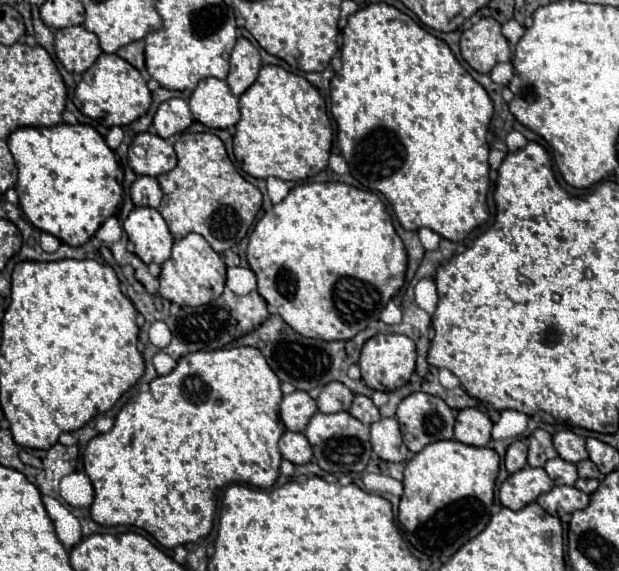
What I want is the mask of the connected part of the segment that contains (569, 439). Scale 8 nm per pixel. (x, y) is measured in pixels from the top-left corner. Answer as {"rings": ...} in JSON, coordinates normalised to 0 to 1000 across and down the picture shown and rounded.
{"rings":[[[908,753],[908,757],[895,760],[895,785],[908,806],[924,809],[924,813],[934,813],[937,806],[950,802],[943,767],[931,764],[921,753]]]}

